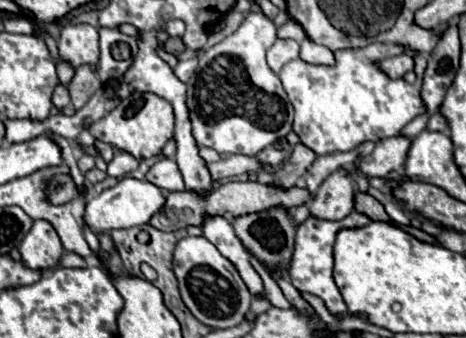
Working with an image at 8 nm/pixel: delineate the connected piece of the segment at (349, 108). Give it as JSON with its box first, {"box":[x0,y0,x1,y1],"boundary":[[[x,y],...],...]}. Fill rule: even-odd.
{"box":[280,43,424,157],"boundary":[[[372,43],[364,49],[344,49],[336,51],[336,63],[326,67],[326,65],[310,65],[304,61],[290,61],[282,67],[280,71],[280,81],[284,85],[284,91],[294,107],[294,133],[300,137],[300,143],[310,147],[318,157],[322,155],[332,155],[332,153],[344,153],[352,151],[358,145],[366,141],[382,141],[386,137],[398,135],[416,115],[424,111],[422,99],[420,99],[420,79],[418,85],[410,85],[404,79],[388,79],[380,69],[378,61],[400,55],[404,49],[396,45],[386,45],[386,43]]]}

